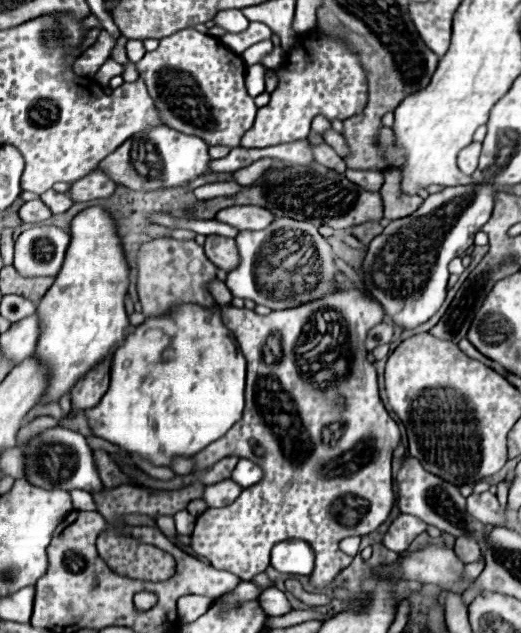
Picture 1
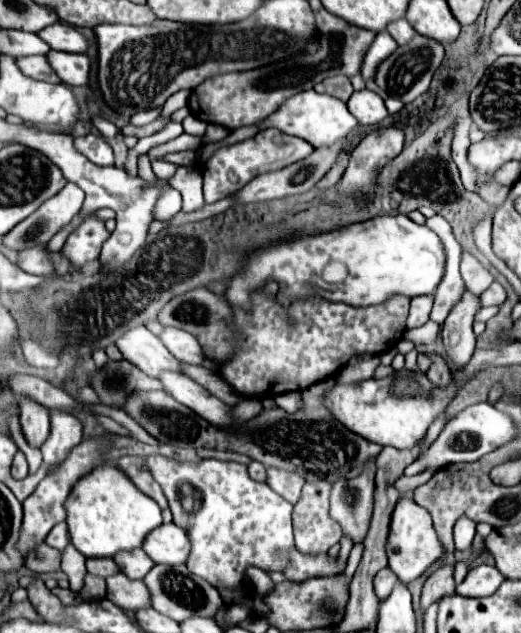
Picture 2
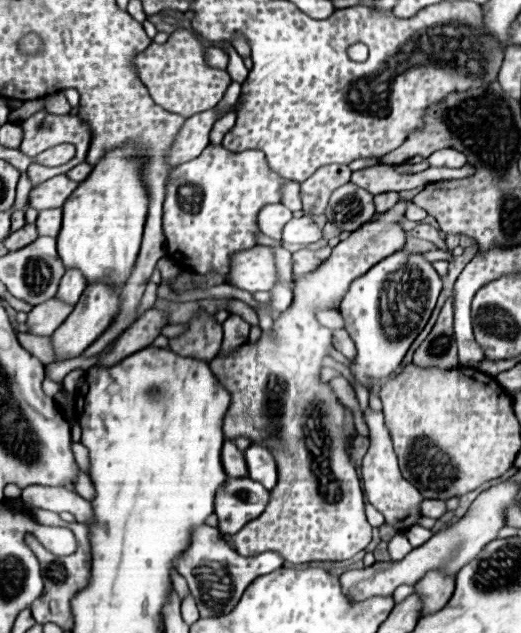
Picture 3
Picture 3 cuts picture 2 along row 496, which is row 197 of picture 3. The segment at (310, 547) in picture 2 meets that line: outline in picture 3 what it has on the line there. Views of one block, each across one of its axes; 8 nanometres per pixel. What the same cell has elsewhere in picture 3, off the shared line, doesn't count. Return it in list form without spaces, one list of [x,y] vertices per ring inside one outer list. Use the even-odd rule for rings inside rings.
[[[330,164],[318,168],[308,180],[300,184],[304,212],[310,216],[322,214],[330,194],[346,182],[350,182],[350,168],[346,164]]]

